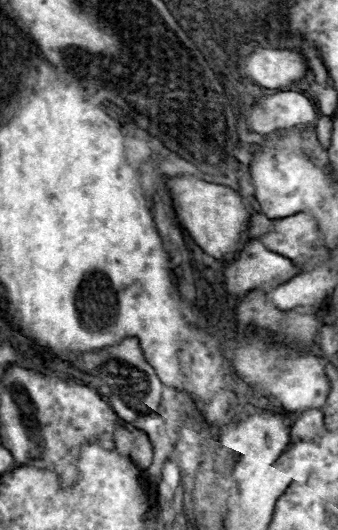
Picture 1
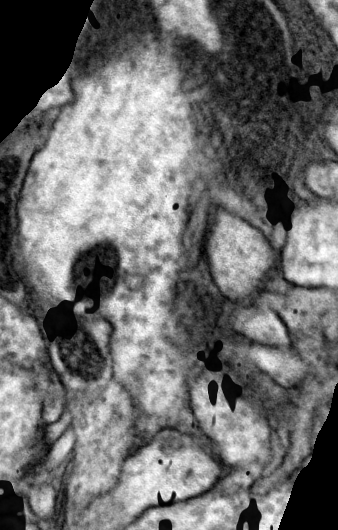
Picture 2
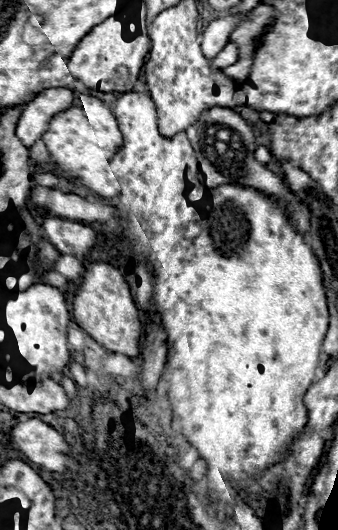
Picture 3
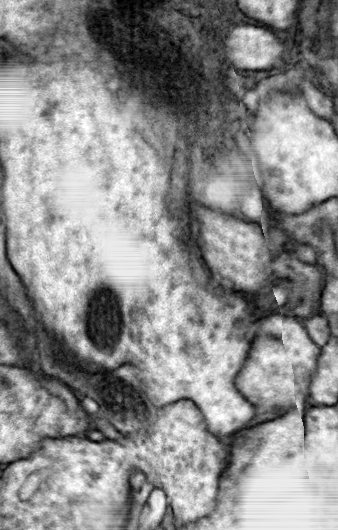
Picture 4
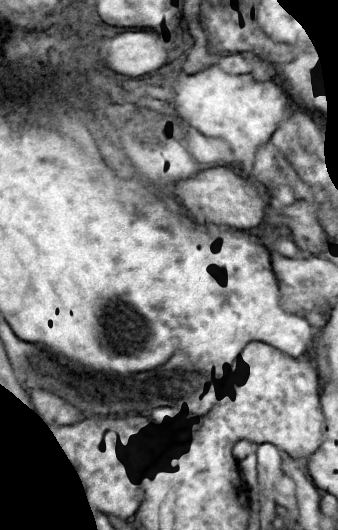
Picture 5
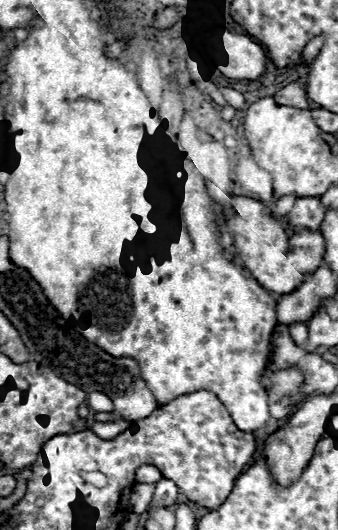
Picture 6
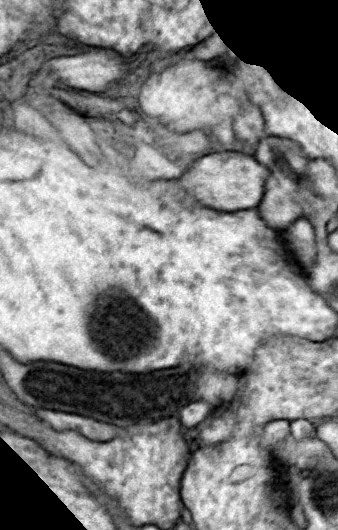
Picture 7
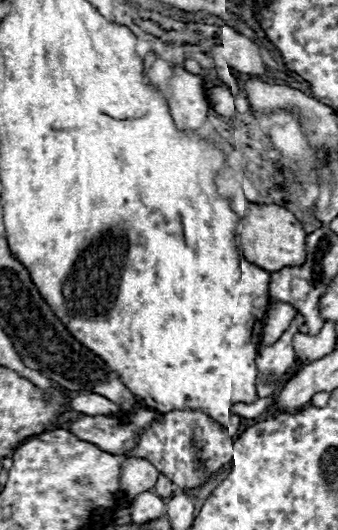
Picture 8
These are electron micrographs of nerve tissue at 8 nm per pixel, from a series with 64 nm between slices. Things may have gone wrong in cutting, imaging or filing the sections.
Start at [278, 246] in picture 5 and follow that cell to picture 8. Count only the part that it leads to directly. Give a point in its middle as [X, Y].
[279, 319]

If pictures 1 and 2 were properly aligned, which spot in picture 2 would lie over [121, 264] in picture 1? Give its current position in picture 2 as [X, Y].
[135, 254]

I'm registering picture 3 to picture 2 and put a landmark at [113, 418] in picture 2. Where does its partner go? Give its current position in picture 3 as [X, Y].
[171, 86]

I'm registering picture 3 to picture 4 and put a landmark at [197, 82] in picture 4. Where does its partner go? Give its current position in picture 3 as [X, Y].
[114, 469]

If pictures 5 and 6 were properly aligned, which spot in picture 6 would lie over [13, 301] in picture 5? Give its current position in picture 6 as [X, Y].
[26, 224]

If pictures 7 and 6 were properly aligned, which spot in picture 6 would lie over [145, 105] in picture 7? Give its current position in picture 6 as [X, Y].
[250, 115]

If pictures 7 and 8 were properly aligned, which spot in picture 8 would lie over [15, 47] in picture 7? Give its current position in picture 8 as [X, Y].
[204, 15]

